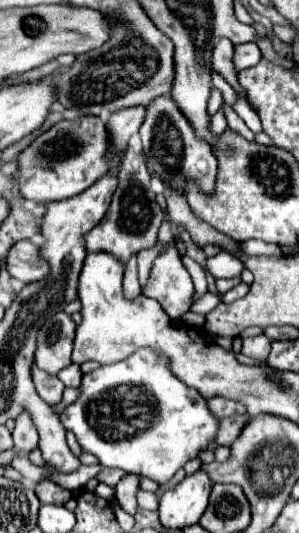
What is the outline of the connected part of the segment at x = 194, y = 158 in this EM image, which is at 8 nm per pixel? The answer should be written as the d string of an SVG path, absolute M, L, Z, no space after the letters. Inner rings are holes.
M157 97L153 99L147 109L145 109L145 119L139 129L141 141L143 141L143 151L155 165L155 171L163 181L169 181L169 185L177 189L187 189L185 181L191 177L199 181L203 191L211 193L213 183L215 183L215 173L217 173L217 159L211 153L211 147L207 141L195 135L193 125L187 121L187 117L181 113L177 103L171 97Z

